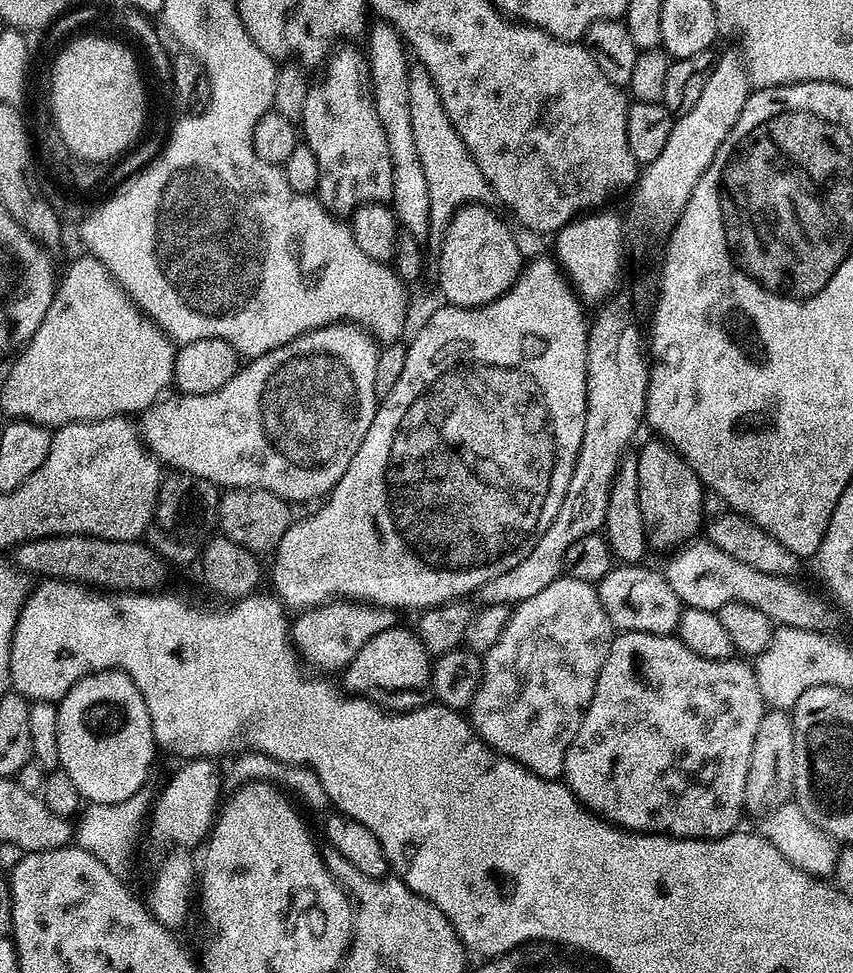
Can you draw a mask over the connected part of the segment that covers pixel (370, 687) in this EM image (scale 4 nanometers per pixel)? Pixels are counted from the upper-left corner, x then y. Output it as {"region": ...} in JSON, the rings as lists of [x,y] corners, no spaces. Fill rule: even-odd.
{"region":[[[411,627],[387,628],[382,634],[374,634],[374,638],[370,638],[370,642],[366,642],[366,646],[362,646],[348,667],[343,669],[343,687],[349,693],[373,700],[389,712],[409,712],[412,708],[423,708],[433,699],[433,663],[433,657]]]}

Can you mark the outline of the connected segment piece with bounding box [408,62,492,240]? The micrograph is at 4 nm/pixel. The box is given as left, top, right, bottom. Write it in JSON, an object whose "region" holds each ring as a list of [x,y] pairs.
{"region":[[[418,62],[409,67],[408,77],[410,124],[414,129],[414,144],[418,149],[419,162],[425,171],[430,193],[429,237],[438,240],[443,237],[457,209],[470,203],[487,203],[492,196],[491,188],[478,169],[478,164],[474,162],[468,147],[453,128],[429,71]]]}

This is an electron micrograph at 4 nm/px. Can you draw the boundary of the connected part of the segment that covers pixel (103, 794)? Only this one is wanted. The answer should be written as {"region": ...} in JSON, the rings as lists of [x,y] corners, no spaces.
{"region":[[[122,671],[91,672],[74,685],[58,701],[58,754],[60,768],[78,786],[81,797],[91,803],[116,803],[130,798],[145,787],[152,759],[158,756],[156,739],[152,737],[150,710],[134,686],[134,682]]]}

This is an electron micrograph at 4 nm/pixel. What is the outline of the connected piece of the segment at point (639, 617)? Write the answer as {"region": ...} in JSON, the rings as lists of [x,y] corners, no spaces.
{"region":[[[643,563],[620,564],[613,566],[598,582],[598,591],[602,610],[606,610],[608,621],[612,623],[613,629],[620,632],[649,632],[659,636],[667,636],[675,633],[680,626],[680,613],[682,605],[678,594],[674,594],[674,586],[670,586],[668,579],[664,577],[663,571],[655,572],[652,568],[644,568]]]}

